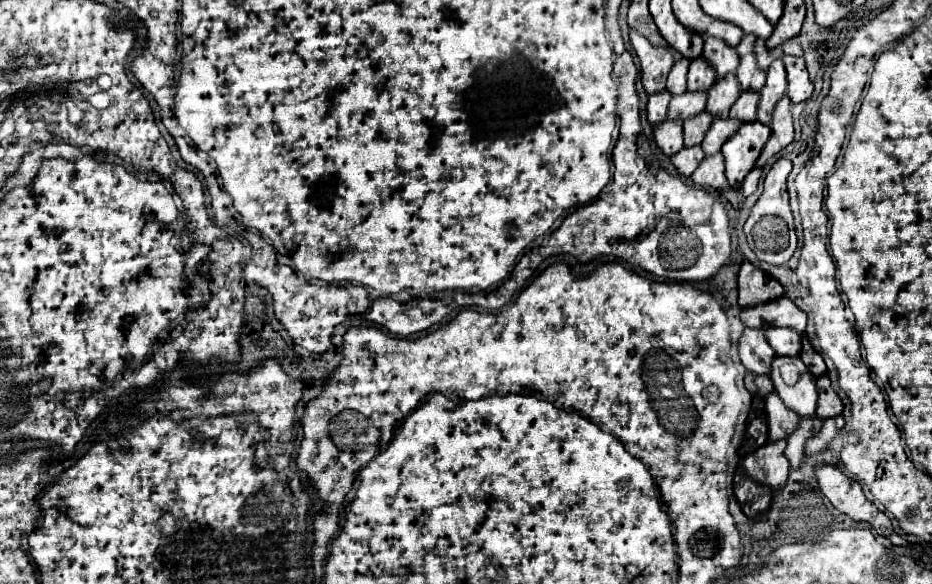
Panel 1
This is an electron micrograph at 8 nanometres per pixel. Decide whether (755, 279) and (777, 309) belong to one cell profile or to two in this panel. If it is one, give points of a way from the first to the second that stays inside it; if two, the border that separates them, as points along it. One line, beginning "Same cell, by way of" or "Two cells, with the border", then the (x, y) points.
Two cells, with the border (741, 308), (747, 308), (761, 303), (766, 303), (772, 301), (773, 299), (782, 297), (785, 294)

